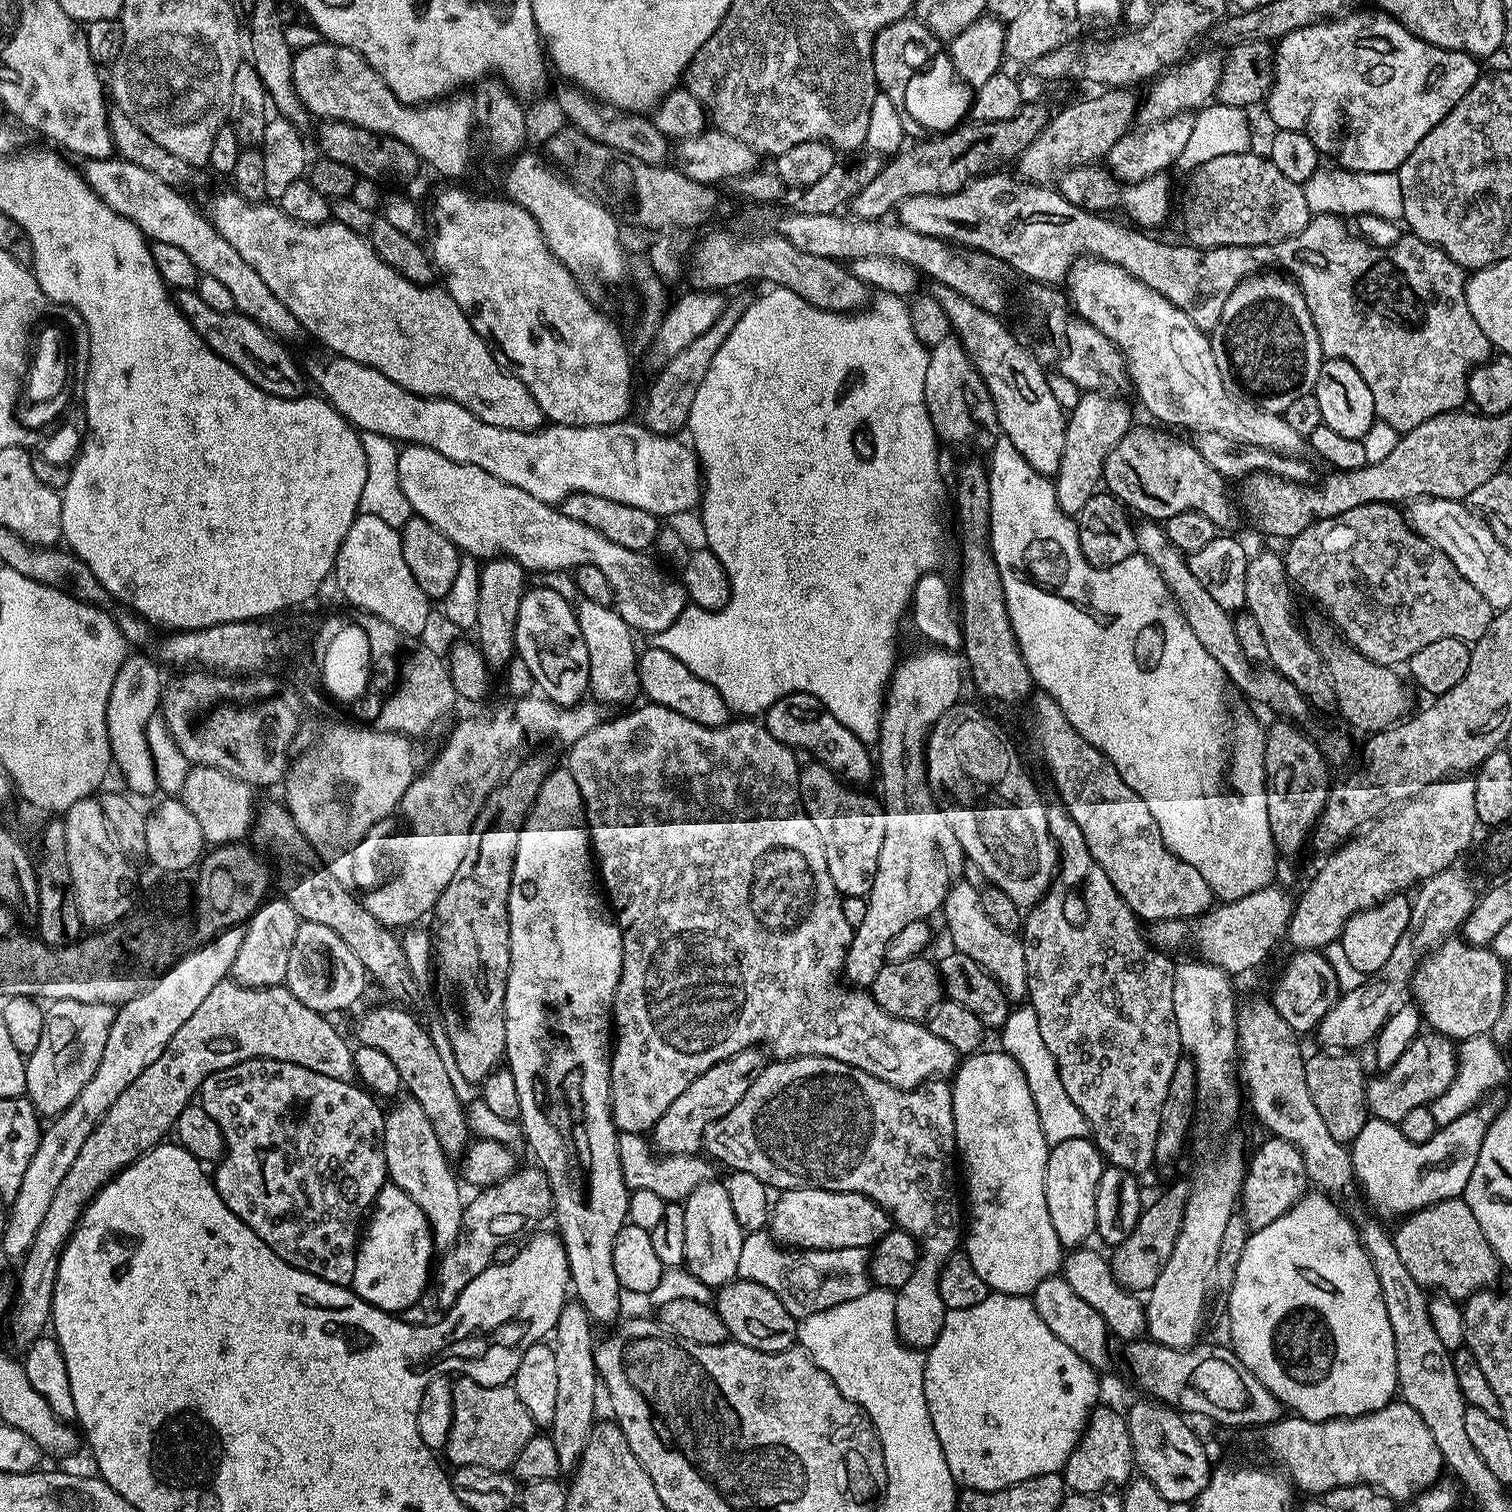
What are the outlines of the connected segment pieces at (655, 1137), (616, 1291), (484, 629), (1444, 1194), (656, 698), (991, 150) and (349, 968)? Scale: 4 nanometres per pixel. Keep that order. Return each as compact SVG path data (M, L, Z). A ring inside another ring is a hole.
M759 1047L747 1048L710 1066L706 1074L698 1074L698 1078L694 1078L694 1082L690 1082L690 1086L686 1086L686 1090L682 1090L682 1094L678 1094L674 1102L670 1102L666 1114L662 1114L662 1118L658 1118L652 1128L650 1140L655 1151L674 1155L699 1153L706 1130L714 1122L718 1122L718 1118L730 1114L730 1110L734 1110L734 1106L738 1106L738 1102L746 1098L746 1090L750 1090L750 1086L754 1086L754 1080L762 1074L766 1059L760 1051Z
M560 766L553 772L551 769L545 775L536 795L536 800L532 803L532 811L529 812L528 818L524 822L524 829L520 832L518 850L514 858L514 870L512 871L510 898L508 899L508 921L510 922L510 970L508 971L506 998L504 999L504 1017L506 1018L506 1050L504 1053L506 1055L506 1068L513 1074L514 1086L517 1087L517 1096L521 1107L518 1124L522 1129L522 1136L528 1139L528 1144L532 1147L533 1154L536 1155L535 1163L544 1169L552 1187L552 1207L557 1224L555 1227L558 1229L560 1241L564 1243L566 1250L571 1291L578 1303L588 1311L589 1317L593 1321L612 1319L612 1321L615 1321L621 1315L621 1313L619 1314L620 1304L618 1300L620 1296L622 1297L622 1294L618 1274L614 1274L614 1242L620 1231L624 1229L627 1221L628 1197L630 1195L627 1182L624 1180L624 1172L620 1167L620 1156L617 1148L618 1129L613 1121L610 1107L614 1005L618 982L622 974L624 934L602 895L602 888L598 883L598 872L594 867L594 853L588 835L588 816L584 813L584 799L578 790L578 782L574 782L574 778L567 767Z
M488 558L479 565L478 604L474 611L476 617L476 636L481 655L489 665L503 665L512 660L516 650L516 627L518 626L518 606L526 591L524 576L526 570L517 560L507 558Z
M1485 1098L1476 1107L1451 1120L1447 1126L1441 1127L1429 1140L1419 1144L1414 1142L1404 1131L1399 1123L1392 1123L1380 1119L1370 1118L1361 1132L1350 1143L1352 1154L1352 1170L1358 1181L1359 1187L1376 1204L1409 1204L1409 1209L1430 1208L1433 1204L1443 1200L1455 1200L1463 1197L1466 1182L1470 1182L1470 1174L1474 1174L1474 1166L1482 1150L1482 1142L1488 1133L1488 1125L1496 1119L1500 1111L1501 1101Z
M649 646L648 649L641 651L638 656L639 661L639 691L647 697L651 703L661 704L674 714L682 714L682 718L690 718L690 722L698 722L707 728L723 728L730 720L730 709L708 682L702 682L700 676L691 672L674 654L666 650Z
M1039 103L1030 104L1020 109L1016 116L1004 121L994 122L966 122L943 133L936 140L926 143L918 143L899 150L882 167L880 174L873 182L854 195L848 203L848 212L853 219L878 220L888 215L906 198L916 197L918 194L954 193L964 187L968 181L975 179L978 175L985 173L992 162L998 160L1012 159L1023 152L1026 145L1034 140L1038 133L1048 123L1050 112L1042 108Z
M303 921L296 931L296 937L290 950L290 962L286 966L284 984L302 1002L302 1006L310 1006L310 1010L333 1014L356 1004L360 1000L360 991L364 988L366 973L362 962L330 930L330 926L318 926L318 922Z

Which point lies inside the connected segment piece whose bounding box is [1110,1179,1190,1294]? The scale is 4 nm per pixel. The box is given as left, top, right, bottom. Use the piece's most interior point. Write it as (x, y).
(1137, 1262)

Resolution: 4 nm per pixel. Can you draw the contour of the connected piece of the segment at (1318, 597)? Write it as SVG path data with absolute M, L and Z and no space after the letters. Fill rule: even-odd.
M1377 502L1354 506L1354 510L1346 510L1337 516L1318 518L1310 526L1306 526L1306 530L1302 530L1297 536L1291 537L1287 541L1288 549L1283 549L1282 552L1284 570L1289 581L1297 589L1300 587L1336 623L1337 630L1352 643L1349 645L1355 651L1363 654L1367 660L1373 660L1375 664L1385 666L1403 665L1411 656L1418 654L1418 650L1422 650L1422 646L1430 646L1430 642L1438 642L1438 638L1458 638L1465 642L1480 640L1482 634L1486 634L1494 615L1490 602L1486 602L1486 598L1482 598L1482 594L1478 594L1478 590L1474 590L1474 586L1470 586L1470 582L1466 582L1466 578L1462 578L1462 574L1458 574L1454 562L1450 562L1450 558L1446 558L1446 554L1442 554L1442 550L1438 550L1430 541L1418 535L1412 525L1408 523L1405 513L1401 509L1399 512L1396 508L1399 507L1392 502Z

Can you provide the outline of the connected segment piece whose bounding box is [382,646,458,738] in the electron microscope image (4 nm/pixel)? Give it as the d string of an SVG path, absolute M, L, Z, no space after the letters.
M415 646L408 648L403 657L403 664L408 667L408 679L406 689L400 692L397 699L392 700L388 705L385 718L382 721L383 727L389 732L407 734L409 737L424 736L432 728L432 723L440 719L451 710L458 702L455 688L451 682L449 669L443 663L432 664L437 659L435 652Z

